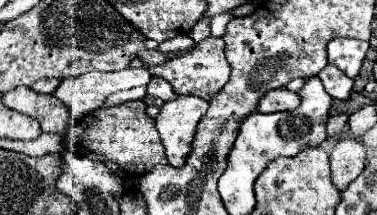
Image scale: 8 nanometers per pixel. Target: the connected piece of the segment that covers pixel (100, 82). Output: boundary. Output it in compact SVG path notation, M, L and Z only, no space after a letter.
M129 67L113 73L89 71L77 77L63 79L53 95L67 105L75 121L81 121L85 115L103 107L109 95L123 89L147 85L149 79L151 75L147 75L147 69L143 67Z

